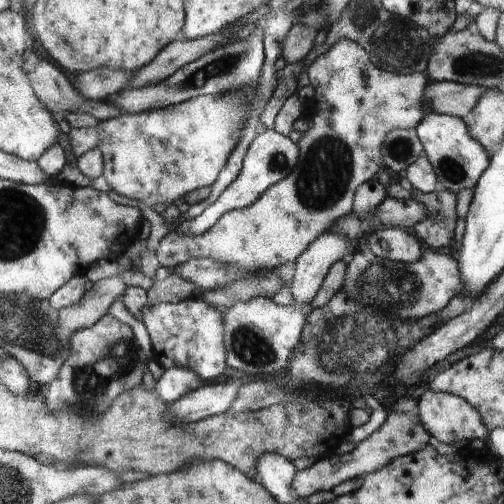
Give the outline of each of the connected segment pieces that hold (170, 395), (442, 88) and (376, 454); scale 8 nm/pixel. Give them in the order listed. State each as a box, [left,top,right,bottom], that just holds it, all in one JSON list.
[[154,367,204,405],[423,81,488,118],[293,410,430,501]]

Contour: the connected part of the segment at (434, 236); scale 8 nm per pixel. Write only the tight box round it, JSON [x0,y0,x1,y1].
[412,186,456,248]

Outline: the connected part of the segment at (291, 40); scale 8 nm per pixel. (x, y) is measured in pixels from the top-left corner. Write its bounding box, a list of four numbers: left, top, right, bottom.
[279,22,317,65]

